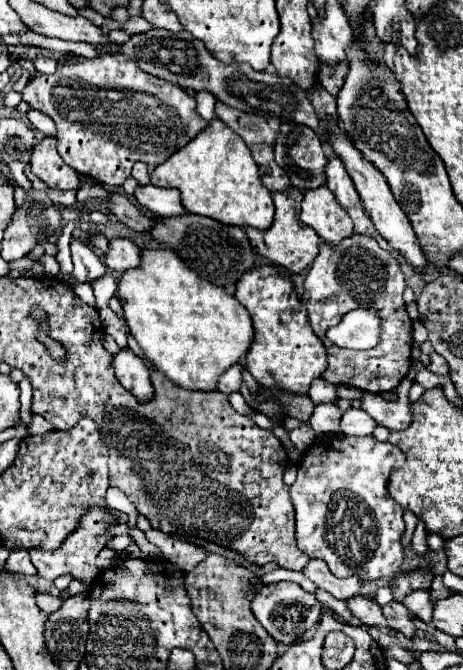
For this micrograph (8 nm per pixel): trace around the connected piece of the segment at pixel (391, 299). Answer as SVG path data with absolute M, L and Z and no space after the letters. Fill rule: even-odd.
M355 234L335 248L329 248L325 242L321 242L319 250L321 252L305 278L305 292L301 300L307 308L309 322L315 334L327 346L329 368L323 372L321 378L333 386L351 386L373 394L391 392L399 386L399 382L407 376L411 368L413 326L403 302L405 280L399 262L387 250L383 250L373 238L363 234ZM359 306L373 306L377 310L381 318L379 344L363 352L333 346L327 340L325 332L331 326L337 326L345 312L351 312Z

